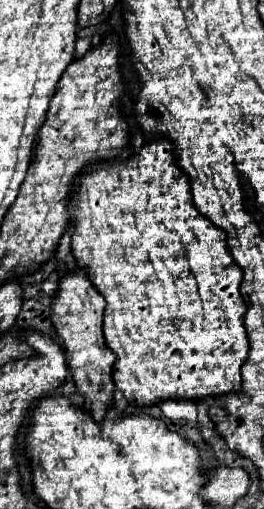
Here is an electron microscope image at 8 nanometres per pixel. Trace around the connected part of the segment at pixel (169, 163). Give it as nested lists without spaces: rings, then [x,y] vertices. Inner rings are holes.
[[[154,139],[150,143],[144,143],[142,149],[132,155],[126,161],[104,161],[104,163],[90,163],[90,167],[82,169],[76,179],[74,179],[74,191],[70,193],[70,203],[68,203],[68,213],[74,225],[72,233],[72,255],[80,267],[84,267],[90,275],[90,281],[94,287],[102,293],[106,299],[106,311],[104,311],[104,339],[108,347],[116,353],[116,363],[114,363],[114,383],[116,389],[122,389],[122,395],[138,405],[138,407],[150,407],[158,405],[162,401],[198,401],[210,395],[226,395],[234,393],[240,389],[242,377],[240,377],[240,367],[246,361],[248,355],[248,339],[246,339],[246,329],[244,329],[244,313],[246,313],[246,303],[240,295],[240,281],[242,281],[242,269],[234,263],[234,259],[228,253],[226,245],[226,231],[210,223],[192,201],[192,191],[190,191],[190,179],[184,175],[184,171],[178,165],[178,159],[174,157],[174,143],[168,139]]]

